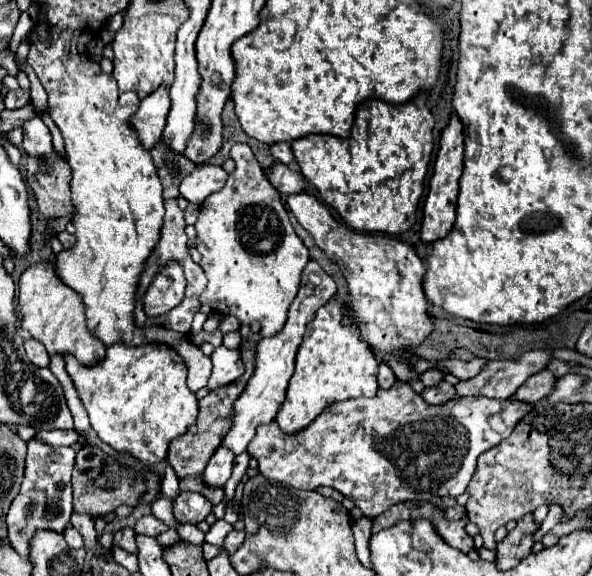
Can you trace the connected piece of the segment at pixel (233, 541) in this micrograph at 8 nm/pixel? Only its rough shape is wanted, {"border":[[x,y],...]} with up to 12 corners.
{"border":[[233,530],[225,538],[225,548],[233,554],[245,540],[243,530]]}

